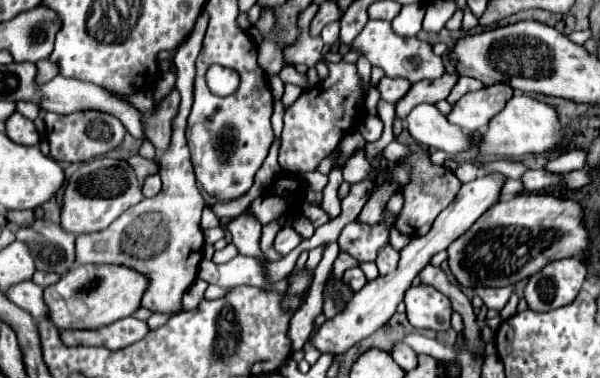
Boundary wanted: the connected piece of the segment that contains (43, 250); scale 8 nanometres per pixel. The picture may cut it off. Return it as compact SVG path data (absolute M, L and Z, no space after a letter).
M35 220L31 228L17 230L17 240L31 240L37 270L63 276L75 266L75 234L53 222Z

